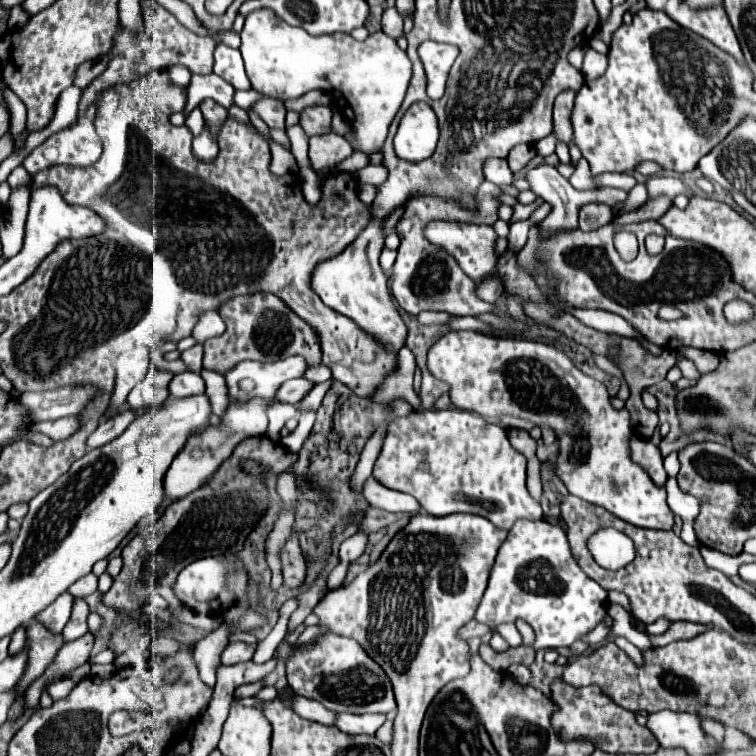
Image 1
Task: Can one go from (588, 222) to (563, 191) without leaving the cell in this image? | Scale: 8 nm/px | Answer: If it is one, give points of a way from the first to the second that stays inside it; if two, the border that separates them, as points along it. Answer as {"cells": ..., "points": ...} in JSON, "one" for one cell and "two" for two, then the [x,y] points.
{"cells":"two","points":[[579,228],[579,210],[584,205],[598,202],[605,203],[606,205],[610,205],[610,207],[613,208]]}

